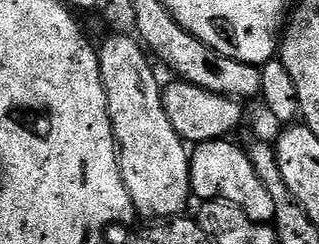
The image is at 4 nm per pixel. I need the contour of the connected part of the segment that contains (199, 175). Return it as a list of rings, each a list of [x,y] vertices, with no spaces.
[[[230,138],[214,139],[194,144],[191,156],[191,194],[199,201],[222,201],[237,205],[249,217],[252,225],[267,225],[275,218],[275,202],[269,189],[257,177],[257,169],[241,146]]]

